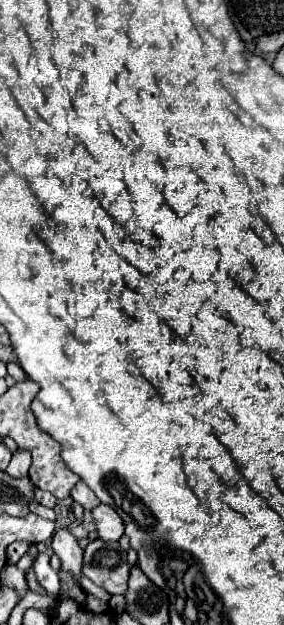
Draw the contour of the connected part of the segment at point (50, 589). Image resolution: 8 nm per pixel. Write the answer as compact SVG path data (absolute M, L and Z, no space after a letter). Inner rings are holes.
M38 554L38 560L34 560L34 572L36 572L36 578L38 578L38 584L52 596L58 596L60 592L60 578L58 578L58 572L52 570L50 566L50 556L46 554Z

